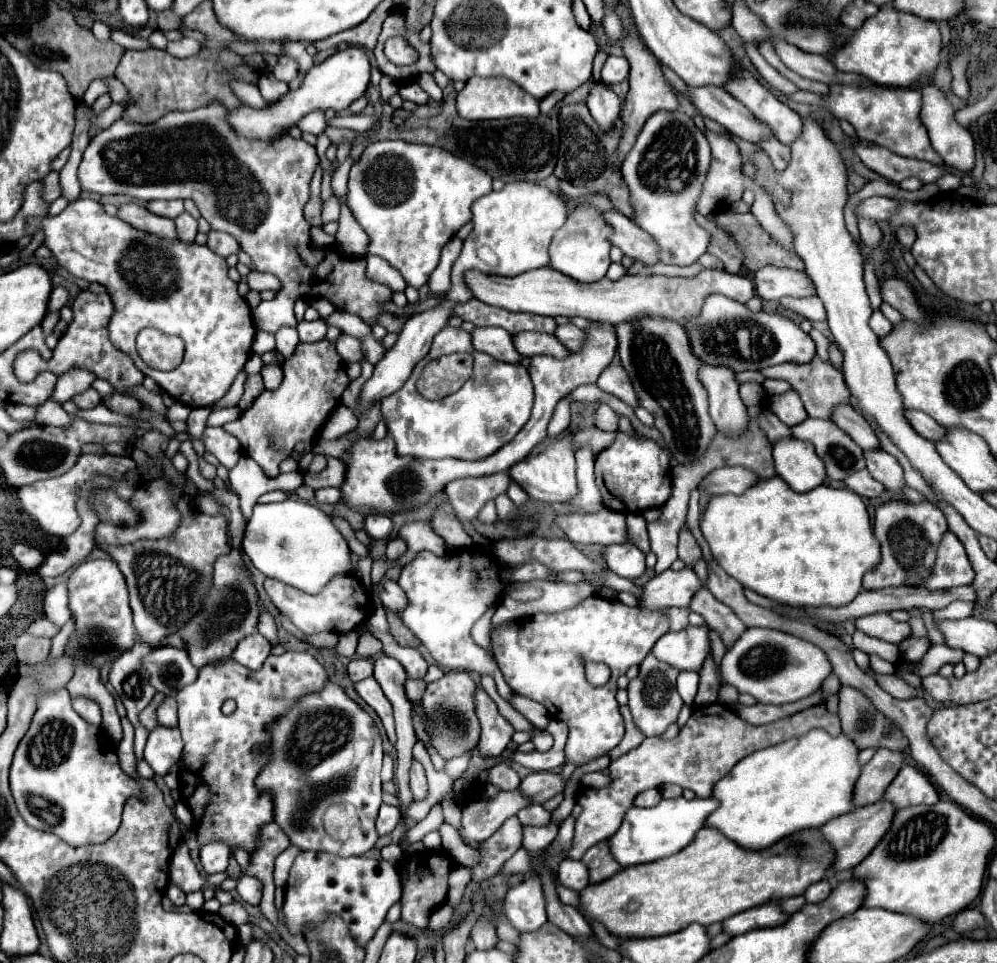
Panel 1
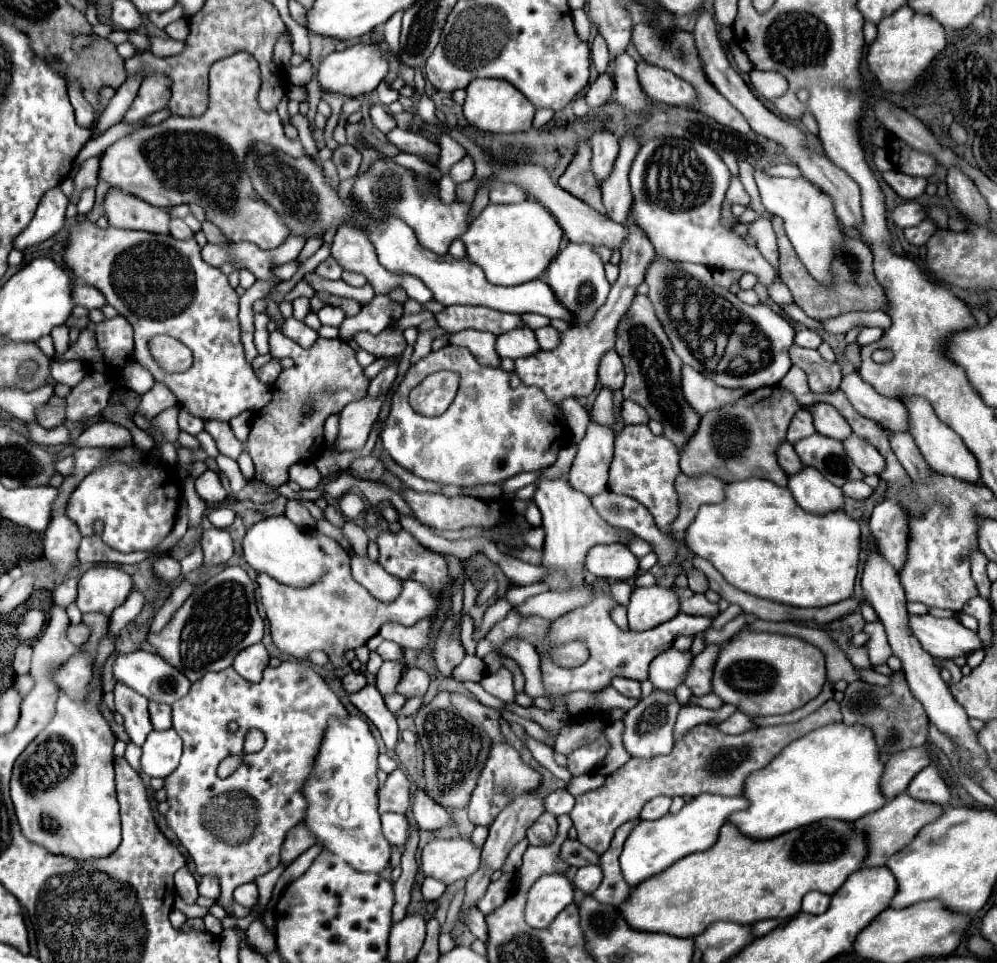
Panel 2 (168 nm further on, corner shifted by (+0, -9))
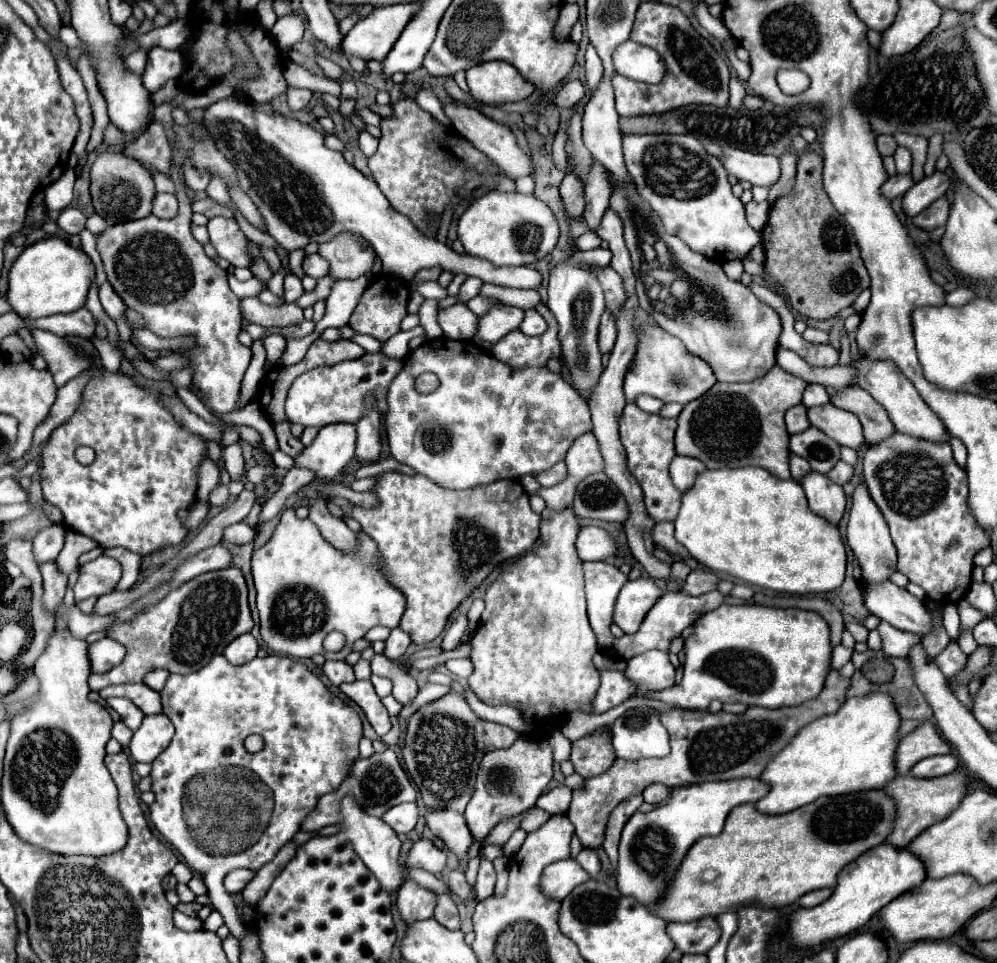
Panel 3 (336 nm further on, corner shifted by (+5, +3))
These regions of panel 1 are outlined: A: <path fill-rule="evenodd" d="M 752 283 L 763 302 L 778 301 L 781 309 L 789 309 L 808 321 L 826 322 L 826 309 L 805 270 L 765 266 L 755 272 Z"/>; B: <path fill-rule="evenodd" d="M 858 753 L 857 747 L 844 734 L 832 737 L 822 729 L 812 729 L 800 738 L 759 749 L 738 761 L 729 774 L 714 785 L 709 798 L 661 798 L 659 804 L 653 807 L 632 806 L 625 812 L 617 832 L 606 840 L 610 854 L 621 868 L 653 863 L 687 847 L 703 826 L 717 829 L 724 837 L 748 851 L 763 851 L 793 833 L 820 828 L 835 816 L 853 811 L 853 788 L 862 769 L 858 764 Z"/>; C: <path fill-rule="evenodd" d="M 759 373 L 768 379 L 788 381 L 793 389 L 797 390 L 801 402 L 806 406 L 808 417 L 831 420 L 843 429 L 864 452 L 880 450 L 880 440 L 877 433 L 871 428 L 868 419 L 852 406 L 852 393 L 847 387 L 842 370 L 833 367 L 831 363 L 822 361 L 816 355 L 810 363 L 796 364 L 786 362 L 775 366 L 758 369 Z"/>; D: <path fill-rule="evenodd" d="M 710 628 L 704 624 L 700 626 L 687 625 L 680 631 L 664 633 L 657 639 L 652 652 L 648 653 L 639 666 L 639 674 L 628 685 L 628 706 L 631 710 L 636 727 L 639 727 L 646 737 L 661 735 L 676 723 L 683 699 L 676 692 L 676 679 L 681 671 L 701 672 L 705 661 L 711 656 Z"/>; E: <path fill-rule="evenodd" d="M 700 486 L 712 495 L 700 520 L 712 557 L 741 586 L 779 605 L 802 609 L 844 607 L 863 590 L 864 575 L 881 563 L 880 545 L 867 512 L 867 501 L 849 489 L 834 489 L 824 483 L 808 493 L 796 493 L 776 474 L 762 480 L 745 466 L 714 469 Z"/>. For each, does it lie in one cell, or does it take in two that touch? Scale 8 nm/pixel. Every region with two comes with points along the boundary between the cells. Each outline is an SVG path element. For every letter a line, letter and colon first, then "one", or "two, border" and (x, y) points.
A: two, border (816, 296), (803, 298), (784, 297), (779, 301)
B: two, border (711, 797), (718, 804), (706, 817), (704, 825)
C: two, border (851, 406), (839, 405), (832, 412), (831, 419)
D: two, border (652, 651), (662, 661), (667, 662), (680, 671)
E: two, border (761, 480), (741, 494), (724, 493), (712, 496)

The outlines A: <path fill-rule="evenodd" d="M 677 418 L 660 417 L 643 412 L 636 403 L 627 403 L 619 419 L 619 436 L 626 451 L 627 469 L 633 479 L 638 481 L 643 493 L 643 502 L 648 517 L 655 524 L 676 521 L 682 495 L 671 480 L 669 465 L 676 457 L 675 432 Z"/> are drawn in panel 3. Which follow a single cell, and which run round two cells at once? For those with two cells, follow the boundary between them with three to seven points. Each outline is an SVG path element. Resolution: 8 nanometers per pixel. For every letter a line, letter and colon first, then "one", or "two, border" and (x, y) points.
A: one

